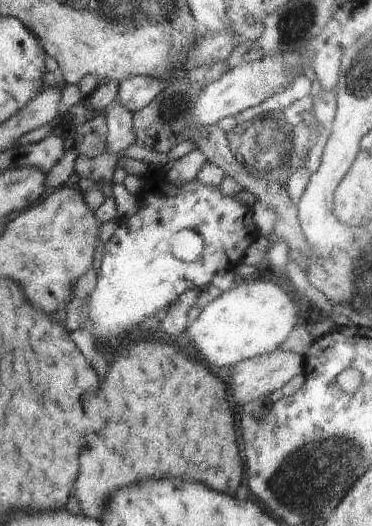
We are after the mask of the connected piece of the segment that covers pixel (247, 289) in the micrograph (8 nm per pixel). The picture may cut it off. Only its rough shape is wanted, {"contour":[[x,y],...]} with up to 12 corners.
{"contour":[[239,280],[186,336],[212,366],[268,354],[296,326],[278,283]]}

